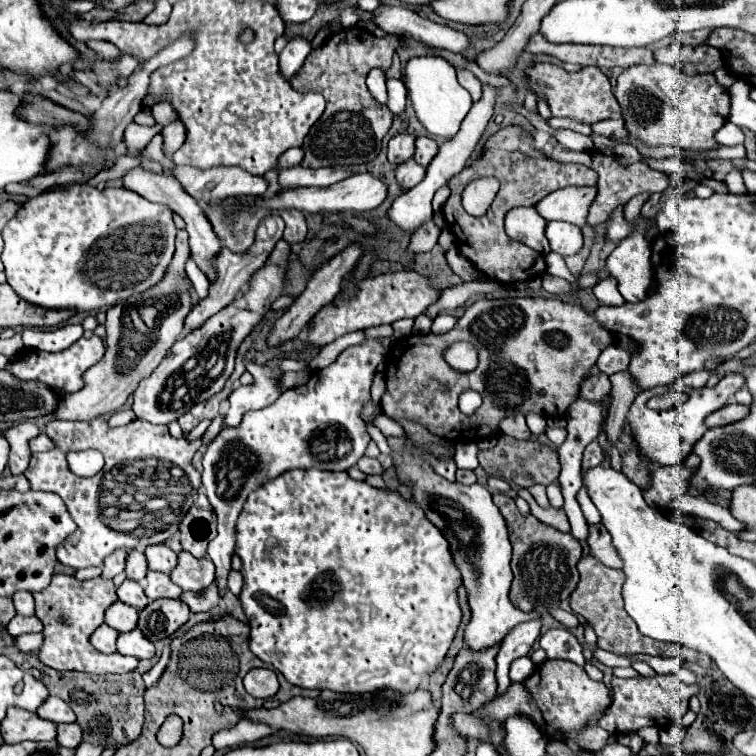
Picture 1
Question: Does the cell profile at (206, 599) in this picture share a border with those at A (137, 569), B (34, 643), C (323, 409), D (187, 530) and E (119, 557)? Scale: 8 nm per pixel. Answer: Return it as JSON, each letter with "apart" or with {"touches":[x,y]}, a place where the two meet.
{"A":"apart","B":"apart","C":{"touches":[217,588]},"D":"apart","E":"apart"}

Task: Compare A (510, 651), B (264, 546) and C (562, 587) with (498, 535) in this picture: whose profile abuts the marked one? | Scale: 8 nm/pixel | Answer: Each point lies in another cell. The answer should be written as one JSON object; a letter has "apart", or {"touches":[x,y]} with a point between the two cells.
{"A":{"touches":[510,630]},"B":{"touches":[442,533]},"C":{"touches":[511,577]}}

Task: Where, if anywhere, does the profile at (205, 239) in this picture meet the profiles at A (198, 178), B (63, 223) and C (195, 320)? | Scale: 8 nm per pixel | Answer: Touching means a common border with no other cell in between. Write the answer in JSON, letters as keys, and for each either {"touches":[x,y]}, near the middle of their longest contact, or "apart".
{"A":{"touches":[185,189]},"B":{"touches":[147,199]},"C":{"touches":[212,264]}}

